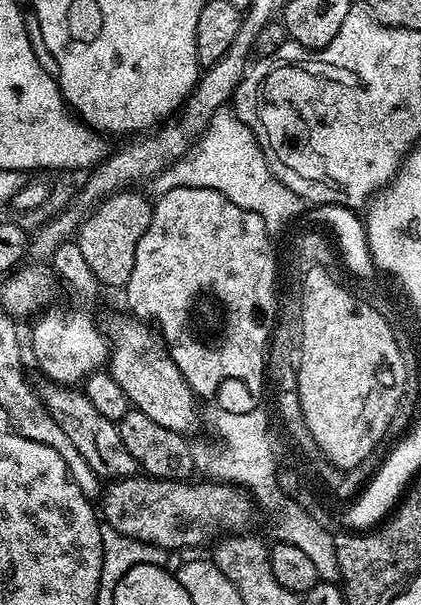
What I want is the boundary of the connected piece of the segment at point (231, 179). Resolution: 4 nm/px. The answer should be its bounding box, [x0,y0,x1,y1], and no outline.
[152,108,304,232]

